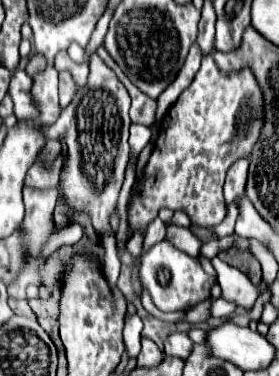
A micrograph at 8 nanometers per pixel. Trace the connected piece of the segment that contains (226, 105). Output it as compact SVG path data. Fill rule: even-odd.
M205 56L191 86L161 120L159 138L143 170L143 180L129 202L131 232L145 234L161 208L185 210L191 214L193 224L199 226L221 224L227 216L227 204L223 200L227 168L235 160L251 156L261 126L263 94L251 70L225 76L217 70L213 58Z

